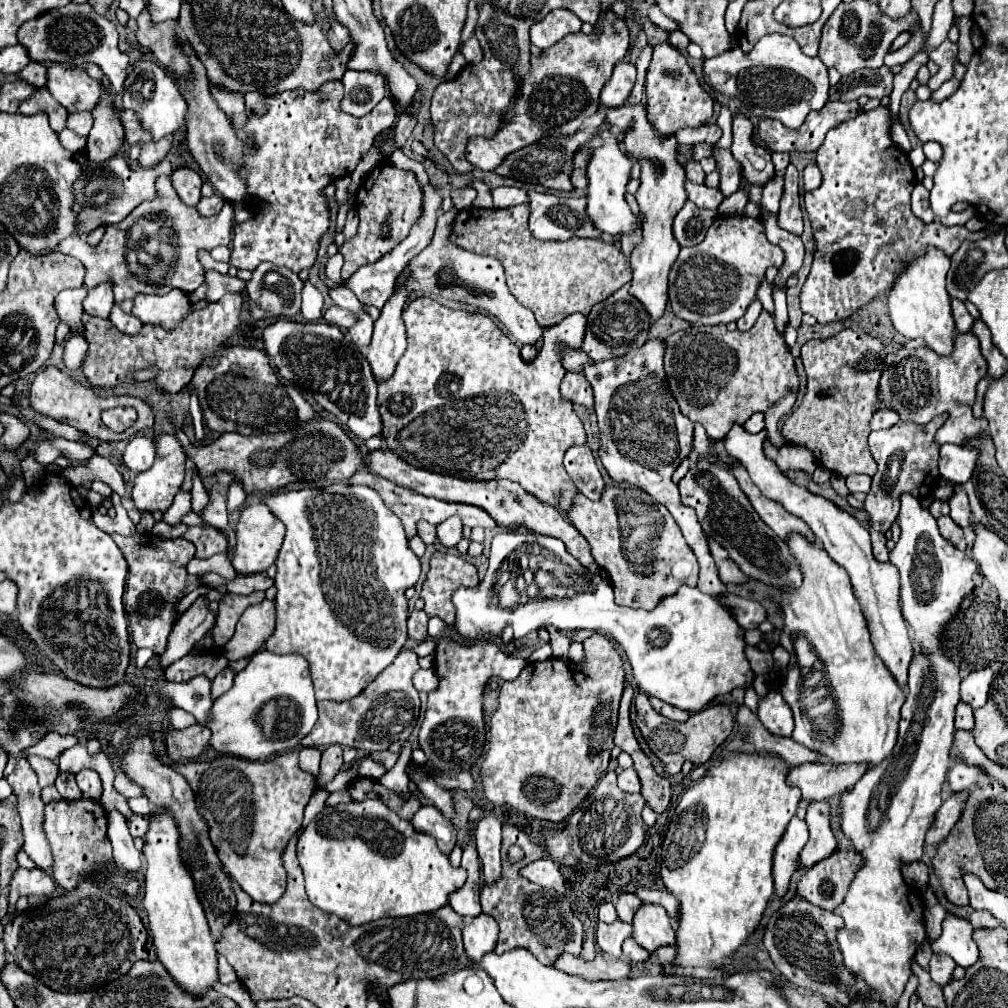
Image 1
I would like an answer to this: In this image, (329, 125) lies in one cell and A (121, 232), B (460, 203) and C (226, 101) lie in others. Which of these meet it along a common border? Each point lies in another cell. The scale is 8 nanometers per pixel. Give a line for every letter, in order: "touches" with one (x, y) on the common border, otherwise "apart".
A: touches (231, 234)
B: apart
C: touches (245, 112)

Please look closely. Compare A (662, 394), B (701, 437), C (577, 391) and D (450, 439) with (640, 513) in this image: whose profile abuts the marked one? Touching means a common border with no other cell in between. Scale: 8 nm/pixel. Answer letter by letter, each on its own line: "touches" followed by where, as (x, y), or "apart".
A: touches (674, 521)
B: apart
C: apart
D: touches (571, 502)

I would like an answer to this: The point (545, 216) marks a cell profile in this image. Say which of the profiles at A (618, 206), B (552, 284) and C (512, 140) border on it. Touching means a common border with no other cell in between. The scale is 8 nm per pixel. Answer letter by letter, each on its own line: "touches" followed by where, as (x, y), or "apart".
A: touches (591, 219)
B: touches (554, 239)
C: apart

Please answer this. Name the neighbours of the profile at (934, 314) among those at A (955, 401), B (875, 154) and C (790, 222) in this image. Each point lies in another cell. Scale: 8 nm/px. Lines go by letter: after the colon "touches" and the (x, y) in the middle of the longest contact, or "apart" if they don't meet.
A: touches (941, 353)
B: touches (916, 256)
C: apart

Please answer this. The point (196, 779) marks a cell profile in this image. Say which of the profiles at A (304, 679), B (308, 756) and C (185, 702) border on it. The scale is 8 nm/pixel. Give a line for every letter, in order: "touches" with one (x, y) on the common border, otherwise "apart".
A: touches (265, 759)
B: touches (301, 767)
C: apart

